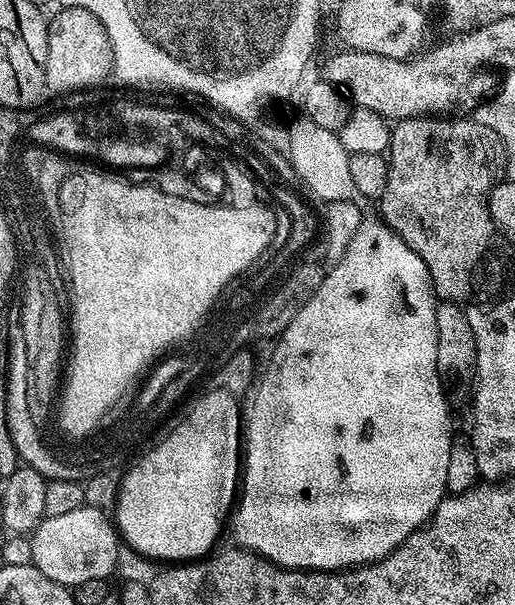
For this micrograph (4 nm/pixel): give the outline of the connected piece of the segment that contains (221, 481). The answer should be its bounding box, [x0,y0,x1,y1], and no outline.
[116,389,243,561]

